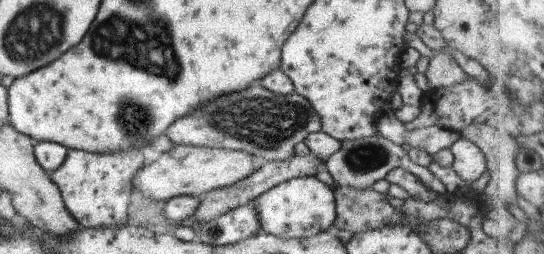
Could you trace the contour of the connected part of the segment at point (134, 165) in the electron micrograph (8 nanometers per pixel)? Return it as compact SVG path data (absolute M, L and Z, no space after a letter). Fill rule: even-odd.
M128 148L112 154L92 154L78 149L69 149L64 164L48 173L58 186L62 202L73 220L82 228L108 228L128 223L128 206L136 172L143 167L143 148Z

